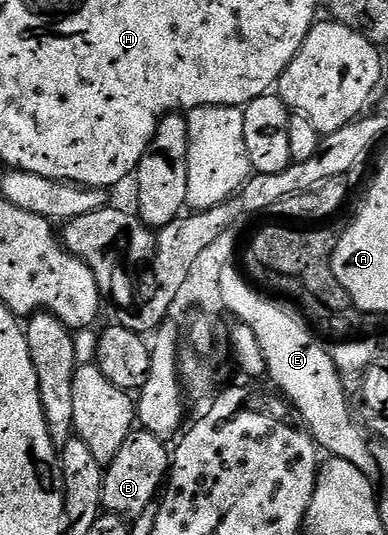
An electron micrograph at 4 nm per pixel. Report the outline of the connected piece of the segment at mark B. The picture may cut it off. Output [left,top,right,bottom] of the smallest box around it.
[103,430,171,518]

